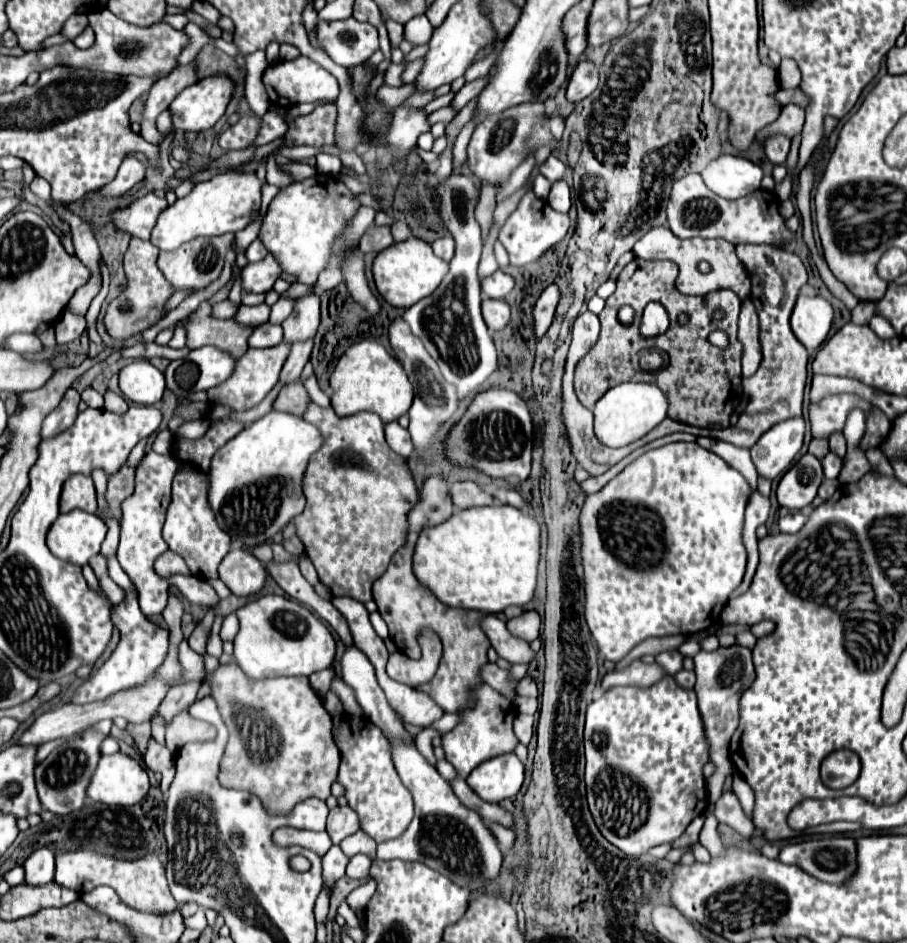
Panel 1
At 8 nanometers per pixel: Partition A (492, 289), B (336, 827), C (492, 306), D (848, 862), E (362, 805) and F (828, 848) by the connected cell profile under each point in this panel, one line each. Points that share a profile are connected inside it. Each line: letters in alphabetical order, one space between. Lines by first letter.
A
B
C
D F
E

